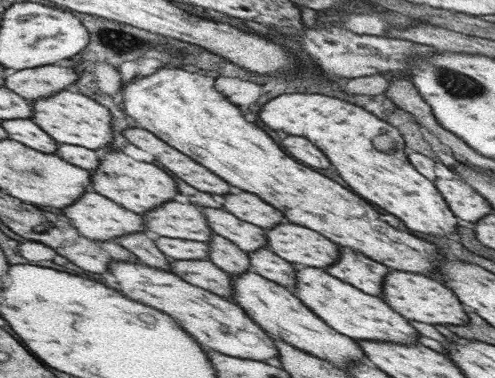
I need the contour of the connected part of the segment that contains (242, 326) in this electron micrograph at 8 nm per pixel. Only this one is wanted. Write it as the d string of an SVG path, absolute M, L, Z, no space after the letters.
M111 262L108 264L111 274L117 280L119 292L129 296L131 300L139 300L151 308L159 308L173 320L179 322L183 330L187 330L203 348L217 350L227 356L235 358L249 358L249 360L267 360L278 354L275 343L263 332L262 328L243 311L237 303L217 296L207 289L191 286L187 281L171 271L157 270L145 264L133 262Z

